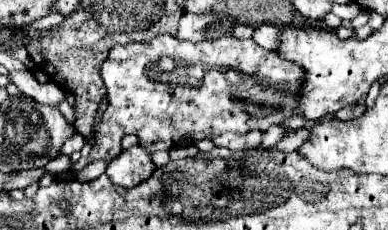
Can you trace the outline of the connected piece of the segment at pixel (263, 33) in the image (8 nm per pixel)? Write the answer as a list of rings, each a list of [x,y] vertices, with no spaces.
[[[263,25],[255,29],[255,41],[259,41],[267,49],[279,49],[281,45],[281,29],[273,25]]]

